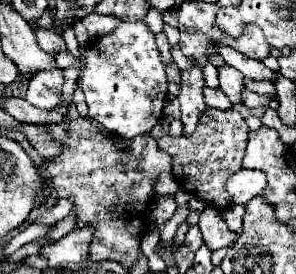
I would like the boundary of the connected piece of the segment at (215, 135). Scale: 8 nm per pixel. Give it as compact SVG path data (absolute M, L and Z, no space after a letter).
M206 106L203 115L191 136L163 136L159 140L161 150L173 156L173 174L183 190L199 200L209 202L209 206L223 210L231 202L223 190L227 178L241 170L241 160L245 154L249 128L237 110L220 110Z

